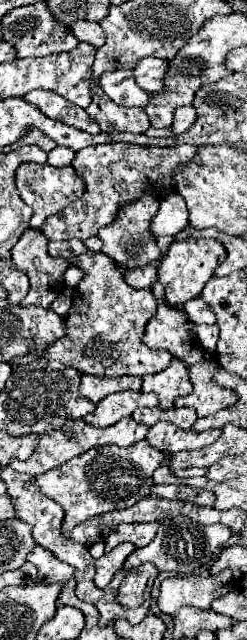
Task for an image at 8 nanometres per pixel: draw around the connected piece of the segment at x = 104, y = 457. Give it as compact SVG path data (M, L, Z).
M146 439L138 441L132 447L104 445L104 447L90 449L88 453L74 457L38 475L36 481L44 495L52 497L62 505L66 517L60 531L66 533L90 517L96 517L114 509L126 509L138 499L150 495L150 487L154 485L152 473L164 463L164 459L166 455L154 449Z

